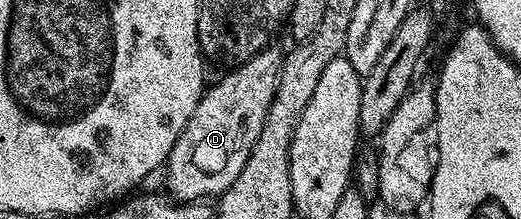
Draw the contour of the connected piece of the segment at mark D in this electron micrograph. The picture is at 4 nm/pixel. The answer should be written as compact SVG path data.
M275 47L262 49L255 56L246 58L232 73L227 73L216 85L208 84L203 90L203 98L197 103L189 123L181 131L177 143L173 143L173 151L169 151L165 162L167 172L166 192L176 202L202 202L204 199L218 198L241 175L245 163L261 135L261 127L265 127L265 119L269 115L269 107L275 98L277 83L281 75L284 54L278 53Z

